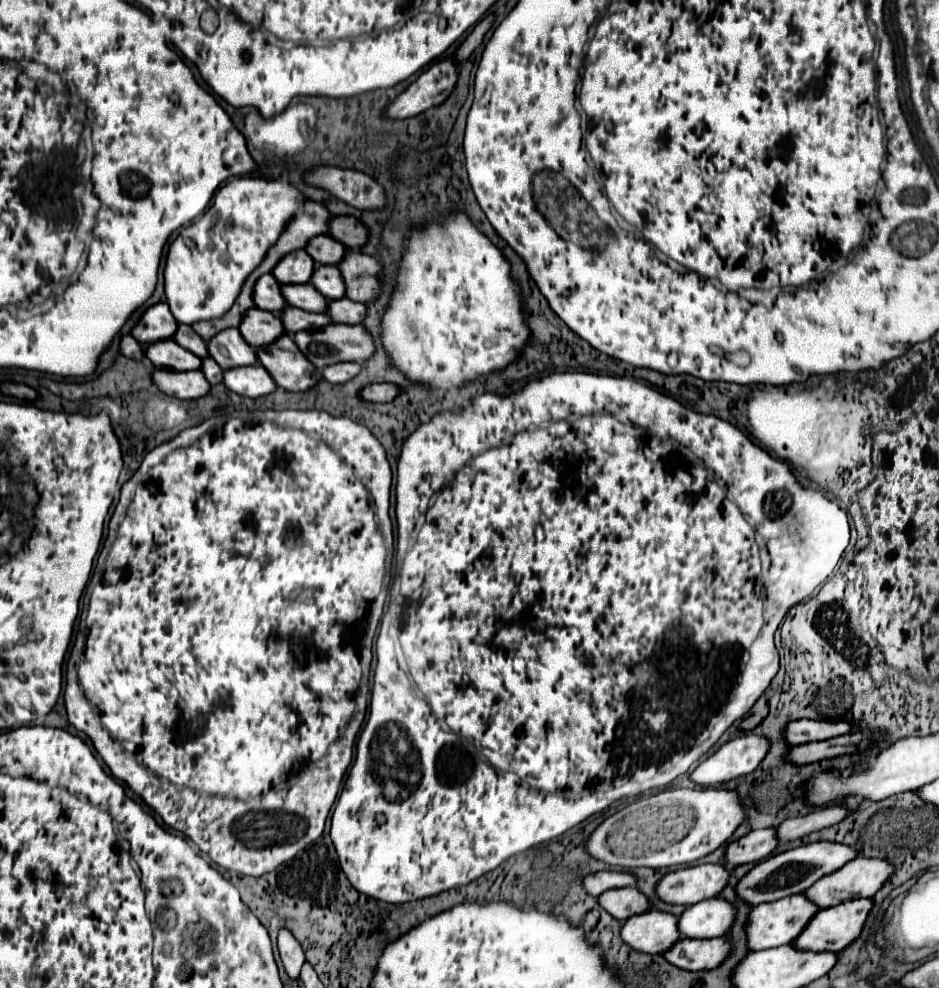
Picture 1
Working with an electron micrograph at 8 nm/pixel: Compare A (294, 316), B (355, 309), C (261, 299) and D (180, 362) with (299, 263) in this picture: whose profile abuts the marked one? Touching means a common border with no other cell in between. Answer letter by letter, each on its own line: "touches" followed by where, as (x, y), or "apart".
A: apart
B: apart
C: touches (276, 279)
D: apart

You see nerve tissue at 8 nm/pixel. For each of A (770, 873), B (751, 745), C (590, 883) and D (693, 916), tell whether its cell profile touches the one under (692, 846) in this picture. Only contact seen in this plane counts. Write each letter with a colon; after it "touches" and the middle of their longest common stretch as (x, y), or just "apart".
A: apart
B: touches (704, 786)
C: touches (622, 869)
D: apart

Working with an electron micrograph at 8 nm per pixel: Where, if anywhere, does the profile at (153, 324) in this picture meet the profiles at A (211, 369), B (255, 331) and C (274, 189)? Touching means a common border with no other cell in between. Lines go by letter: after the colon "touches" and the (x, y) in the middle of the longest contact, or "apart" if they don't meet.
A: apart
B: apart
C: touches (172, 313)

